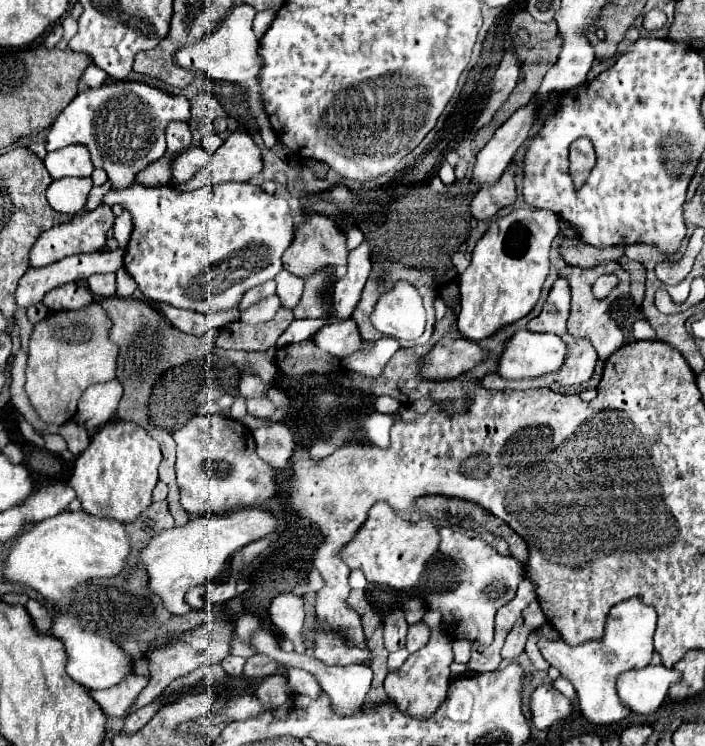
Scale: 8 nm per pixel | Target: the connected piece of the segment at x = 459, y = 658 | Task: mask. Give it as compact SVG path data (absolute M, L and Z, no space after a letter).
M454 639L452 645L454 661L457 663L468 663L471 656L471 642L467 639Z

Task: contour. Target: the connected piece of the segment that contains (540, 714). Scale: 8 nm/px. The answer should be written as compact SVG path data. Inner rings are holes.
M537 686L529 700L531 722L537 730L547 730L553 722L571 714L571 702L553 686Z

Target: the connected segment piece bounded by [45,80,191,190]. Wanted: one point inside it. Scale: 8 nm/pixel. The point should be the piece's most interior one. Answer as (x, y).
(123, 124)

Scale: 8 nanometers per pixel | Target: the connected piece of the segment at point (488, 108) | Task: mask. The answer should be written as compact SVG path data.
M505 54L501 64L497 66L495 70L495 76L493 76L493 86L491 86L491 92L489 92L489 98L483 106L483 110L479 112L477 116L477 122L475 122L475 130L479 130L481 126L485 126L487 122L491 122L493 114L501 108L501 104L509 98L511 90L515 88L515 84L519 82L519 70L521 70L521 62L515 54Z

